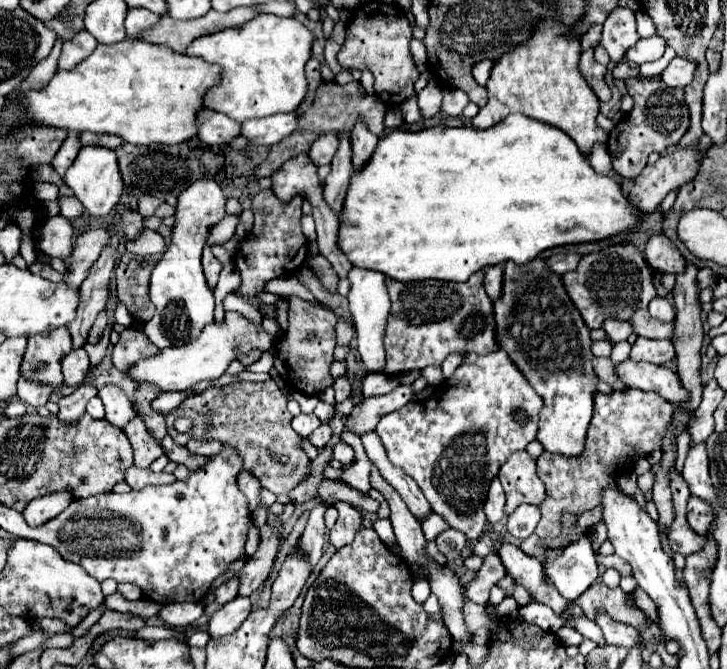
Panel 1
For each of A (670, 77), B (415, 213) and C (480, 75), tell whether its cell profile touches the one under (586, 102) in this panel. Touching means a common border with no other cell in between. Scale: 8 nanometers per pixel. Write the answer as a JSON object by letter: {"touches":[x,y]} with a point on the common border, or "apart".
{"A":"apart","B":{"touches":[537,120]},"C":{"touches":[490,73]}}

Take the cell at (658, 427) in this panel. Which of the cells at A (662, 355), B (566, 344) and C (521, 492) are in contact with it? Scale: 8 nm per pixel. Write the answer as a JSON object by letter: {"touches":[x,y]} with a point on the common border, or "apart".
{"A":"apart","B":{"touches":[585,437]},"C":{"touches":[541,482]}}

